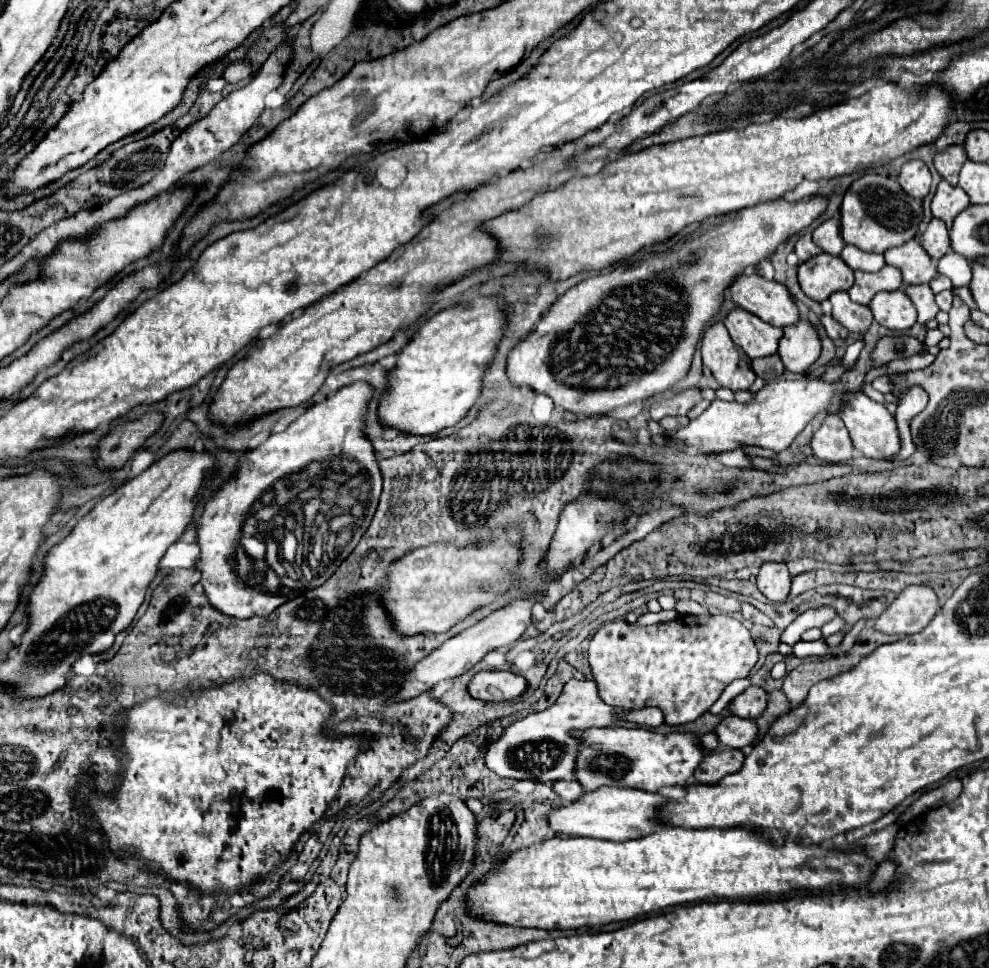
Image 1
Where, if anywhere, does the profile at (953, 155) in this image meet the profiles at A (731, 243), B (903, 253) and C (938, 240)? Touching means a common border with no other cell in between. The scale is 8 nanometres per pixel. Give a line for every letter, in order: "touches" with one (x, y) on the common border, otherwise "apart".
A: apart
B: apart
C: apart

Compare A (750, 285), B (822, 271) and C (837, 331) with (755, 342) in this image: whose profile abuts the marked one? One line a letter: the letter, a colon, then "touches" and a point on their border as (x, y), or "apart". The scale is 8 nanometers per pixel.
A: touches (759, 317)
B: apart
C: apart

